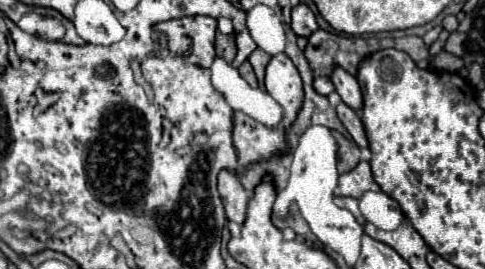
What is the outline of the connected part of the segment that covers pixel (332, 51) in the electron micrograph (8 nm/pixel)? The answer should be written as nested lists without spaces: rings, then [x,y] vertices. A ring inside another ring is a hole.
[[[317,29],[309,37],[309,45],[305,49],[305,59],[309,61],[315,77],[319,77],[319,75],[331,75],[335,67],[343,67],[347,73],[357,75],[357,69],[359,69],[361,61],[367,59],[367,57],[371,57],[373,53],[377,53],[381,49],[399,49],[399,51],[405,51],[405,53],[409,53],[409,57],[413,57],[413,61],[421,61],[423,59],[423,41],[421,41],[421,37],[415,37],[415,35],[401,37],[401,39],[377,39],[373,35],[347,37],[347,35],[329,33],[329,31],[323,31],[323,29]]]

